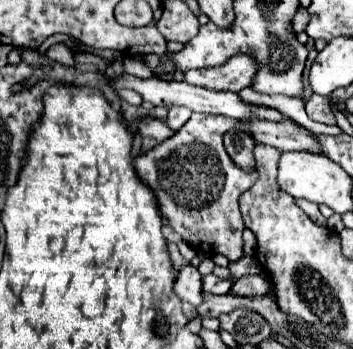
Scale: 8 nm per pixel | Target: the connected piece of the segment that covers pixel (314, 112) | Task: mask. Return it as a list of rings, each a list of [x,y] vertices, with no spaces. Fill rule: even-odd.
[[[313,94],[313,96],[305,102],[305,110],[307,110],[307,116],[309,116],[311,120],[317,120],[317,122],[323,122],[323,124],[329,124],[329,126],[335,124],[335,114],[333,114],[333,110],[329,108],[329,102],[327,102],[325,96]]]

